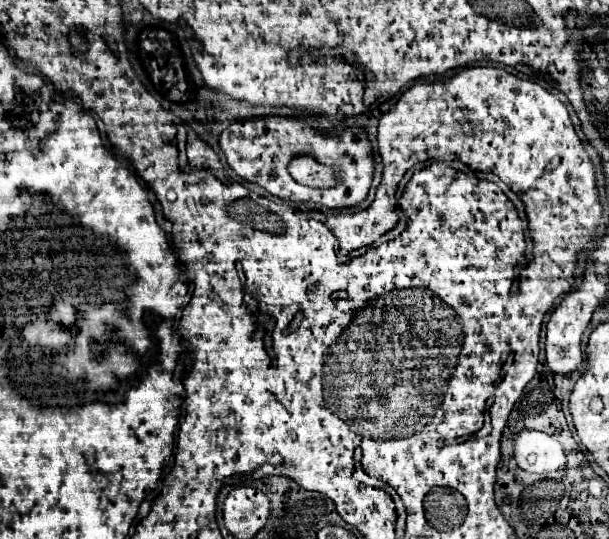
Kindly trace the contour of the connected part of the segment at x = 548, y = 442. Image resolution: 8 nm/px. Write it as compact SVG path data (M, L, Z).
M521 430L515 436L515 460L521 470L535 474L547 474L567 466L567 454L561 444L537 430Z

